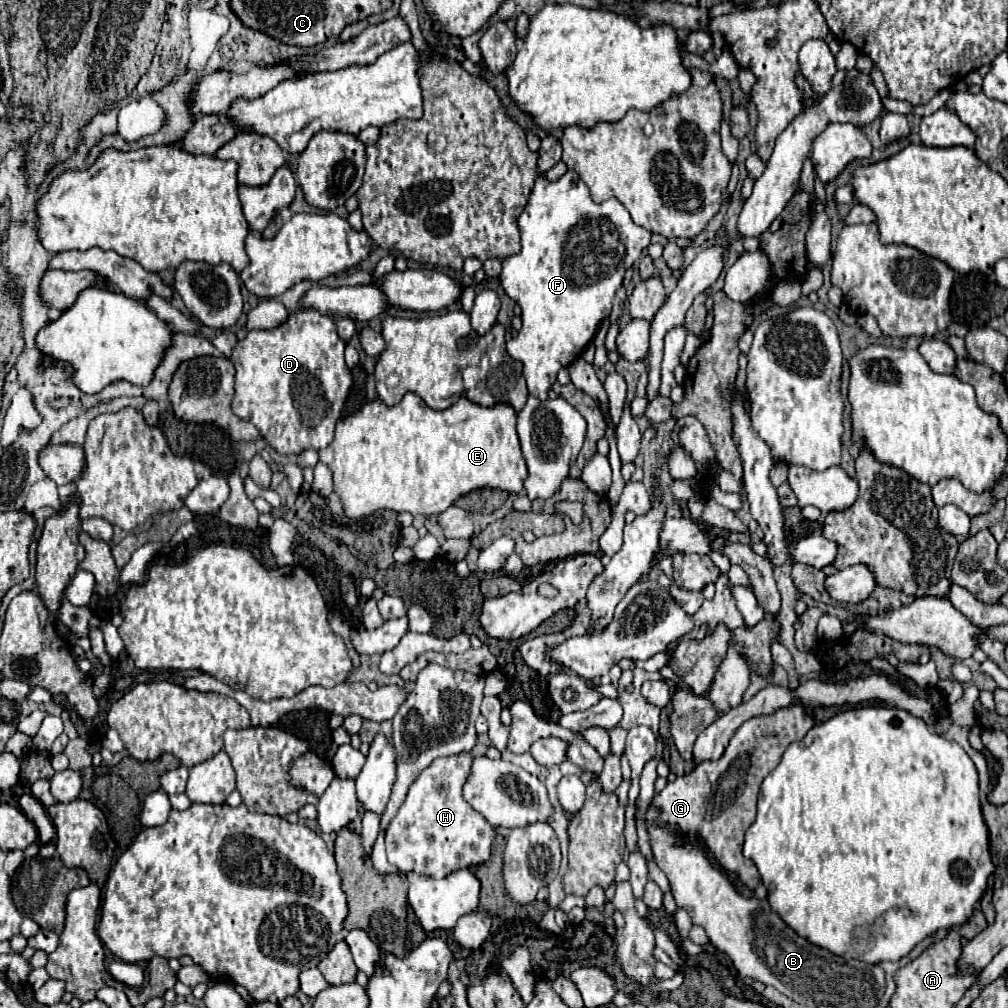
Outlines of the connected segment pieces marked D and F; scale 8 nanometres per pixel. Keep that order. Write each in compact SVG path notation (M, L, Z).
M301 308L289 316L289 320L271 330L251 330L245 340L233 348L231 362L235 364L235 398L233 412L257 426L261 436L279 454L301 454L307 448L321 450L333 440L335 424L341 416L353 384L351 370L343 358L345 342L335 330L335 318L321 314L315 308Z
M567 170L557 182L549 182L545 176L537 178L531 198L519 216L519 230L521 252L505 258L503 272L499 274L501 286L523 310L523 328L517 338L507 342L507 352L523 362L523 376L529 394L547 400L547 392L557 380L557 372L583 354L587 344L593 340L599 322L611 314L613 296L621 288L625 272L641 256L643 248L649 246L651 232L637 226L619 200L609 198L601 204L593 202L587 184L571 170Z

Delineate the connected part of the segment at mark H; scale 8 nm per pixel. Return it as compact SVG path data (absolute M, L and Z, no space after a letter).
M471 752L441 756L411 784L401 805L401 822L391 822L385 838L387 858L399 872L443 878L459 868L477 866L489 860L495 830L463 800L463 784L471 774L471 764Z

